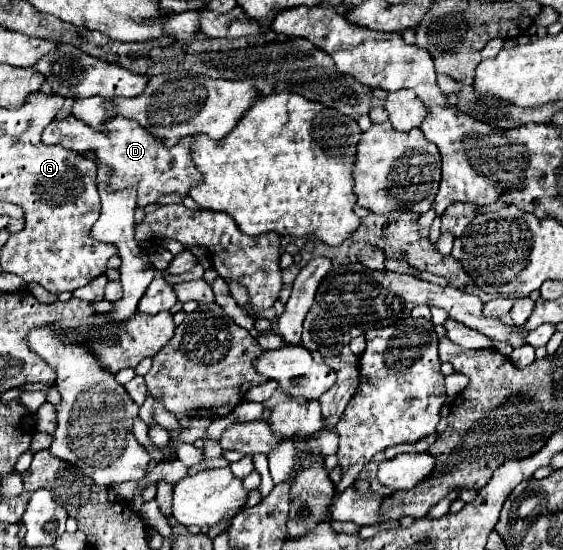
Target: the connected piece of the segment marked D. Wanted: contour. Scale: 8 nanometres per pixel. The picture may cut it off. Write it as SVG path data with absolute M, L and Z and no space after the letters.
M69 115L63 121L51 121L41 135L41 143L45 143L45 145L59 143L59 145L63 145L71 151L83 153L83 155L87 151L95 151L97 157L113 169L109 189L123 189L123 187L135 185L139 207L157 203L157 199L167 193L187 195L189 187L193 183L201 181L201 173L197 171L197 167L193 165L193 161L189 157L191 139L181 139L173 147L163 147L157 143L157 139L153 135L149 135L143 127L139 127L139 123L125 119L125 117L113 117L113 119L109 119L109 123L105 123L105 131L95 131L89 125L85 125L83 121Z

